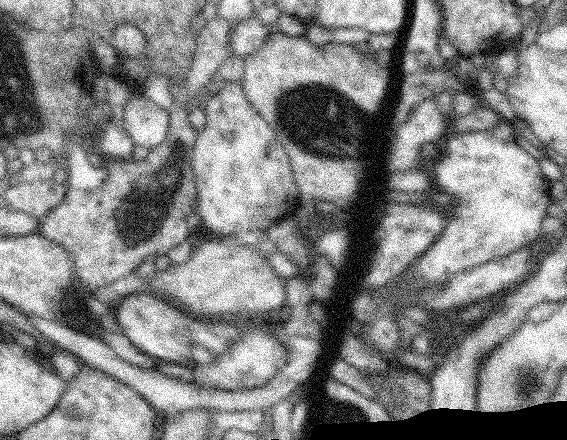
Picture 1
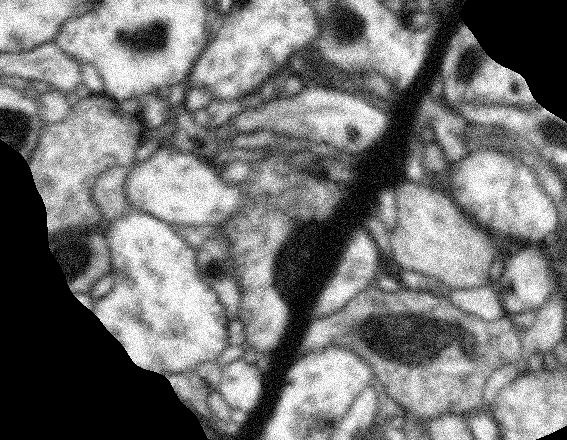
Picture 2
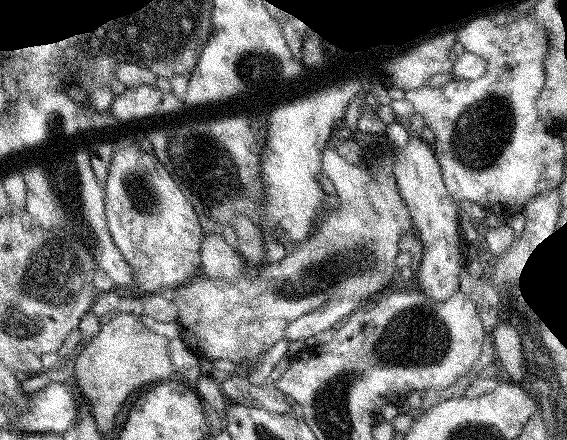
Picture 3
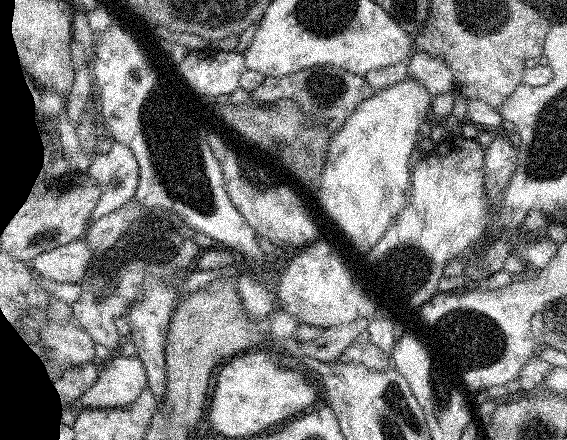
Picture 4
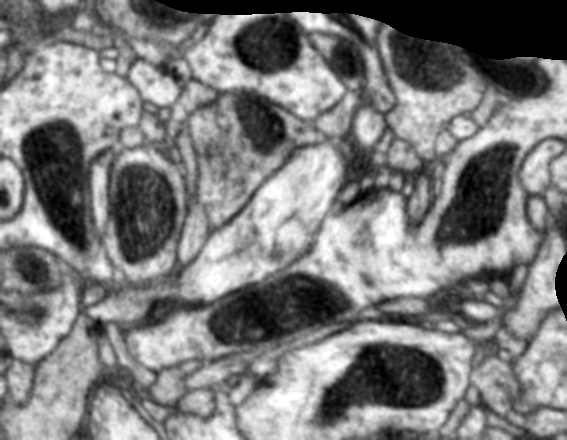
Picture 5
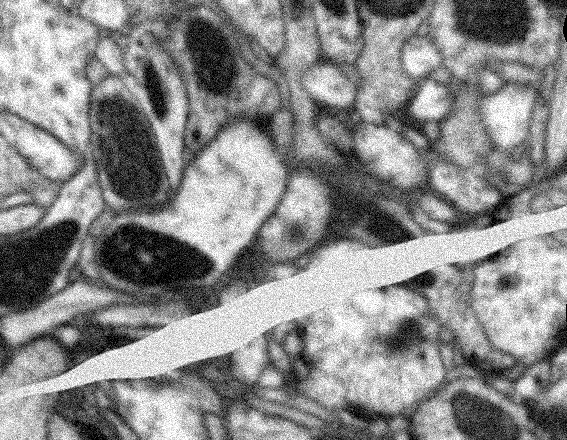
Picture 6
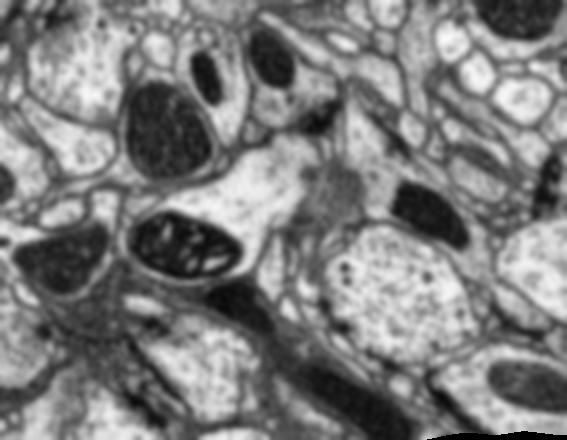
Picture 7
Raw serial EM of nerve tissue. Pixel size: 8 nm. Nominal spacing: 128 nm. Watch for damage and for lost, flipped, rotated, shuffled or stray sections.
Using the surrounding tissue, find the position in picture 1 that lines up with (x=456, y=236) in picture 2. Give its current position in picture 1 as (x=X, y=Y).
(x=213, y=307)

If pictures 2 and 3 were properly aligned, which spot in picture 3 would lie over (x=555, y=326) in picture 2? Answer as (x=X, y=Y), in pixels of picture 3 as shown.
(x=22, y=407)

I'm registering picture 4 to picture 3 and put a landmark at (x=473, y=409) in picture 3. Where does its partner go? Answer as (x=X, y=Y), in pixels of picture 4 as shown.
(x=536, y=389)

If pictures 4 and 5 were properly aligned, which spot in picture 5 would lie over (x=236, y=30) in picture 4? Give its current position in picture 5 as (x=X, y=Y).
(x=180, y=41)

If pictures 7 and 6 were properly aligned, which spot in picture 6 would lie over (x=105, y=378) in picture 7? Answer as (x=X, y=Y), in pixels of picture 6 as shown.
(x=59, y=400)

